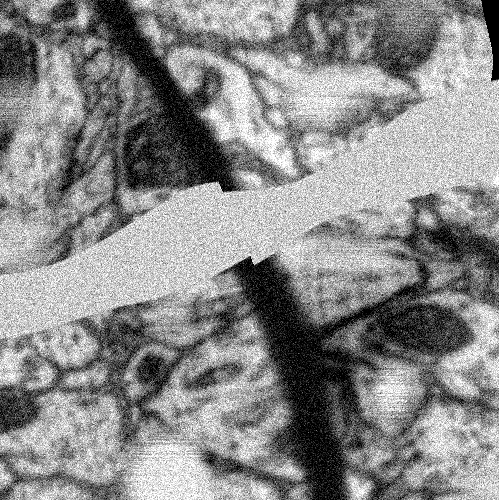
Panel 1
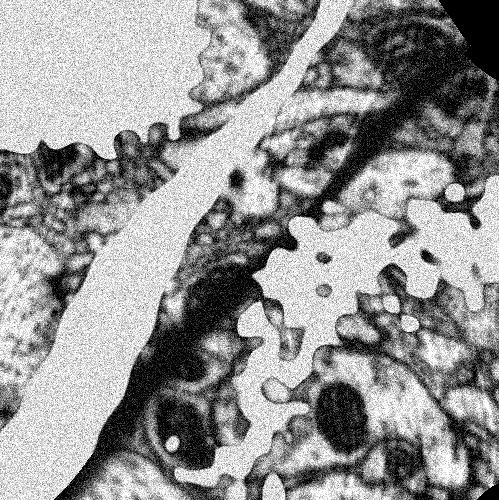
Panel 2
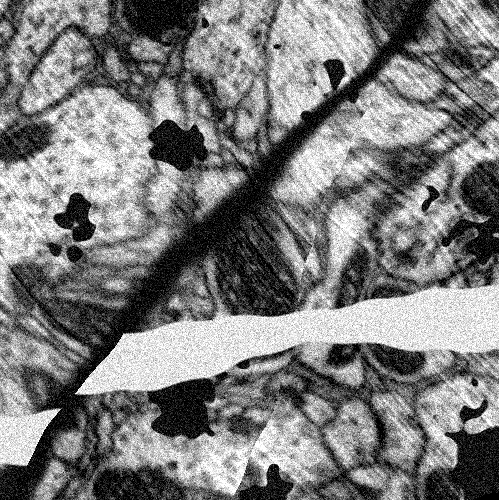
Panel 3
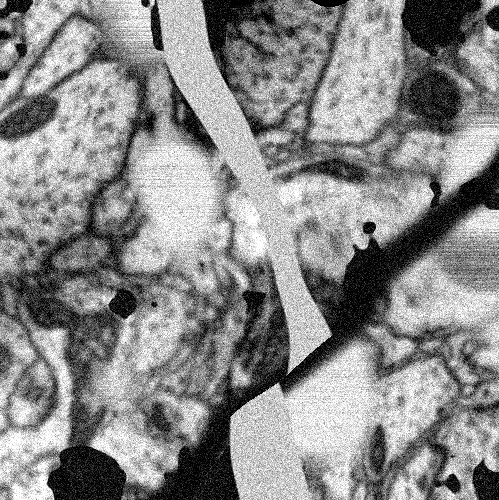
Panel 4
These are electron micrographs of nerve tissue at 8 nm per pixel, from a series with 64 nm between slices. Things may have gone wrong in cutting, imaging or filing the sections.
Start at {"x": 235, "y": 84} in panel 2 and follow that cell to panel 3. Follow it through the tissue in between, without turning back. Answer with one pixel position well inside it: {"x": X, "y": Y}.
{"x": 51, "y": 188}

